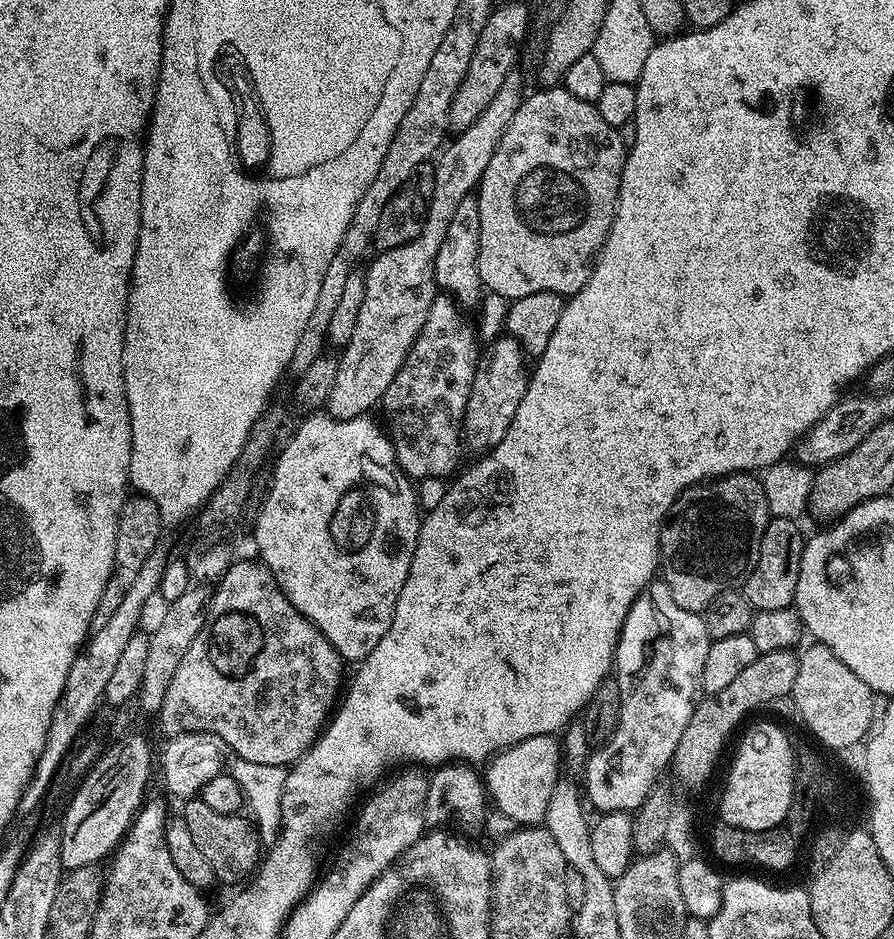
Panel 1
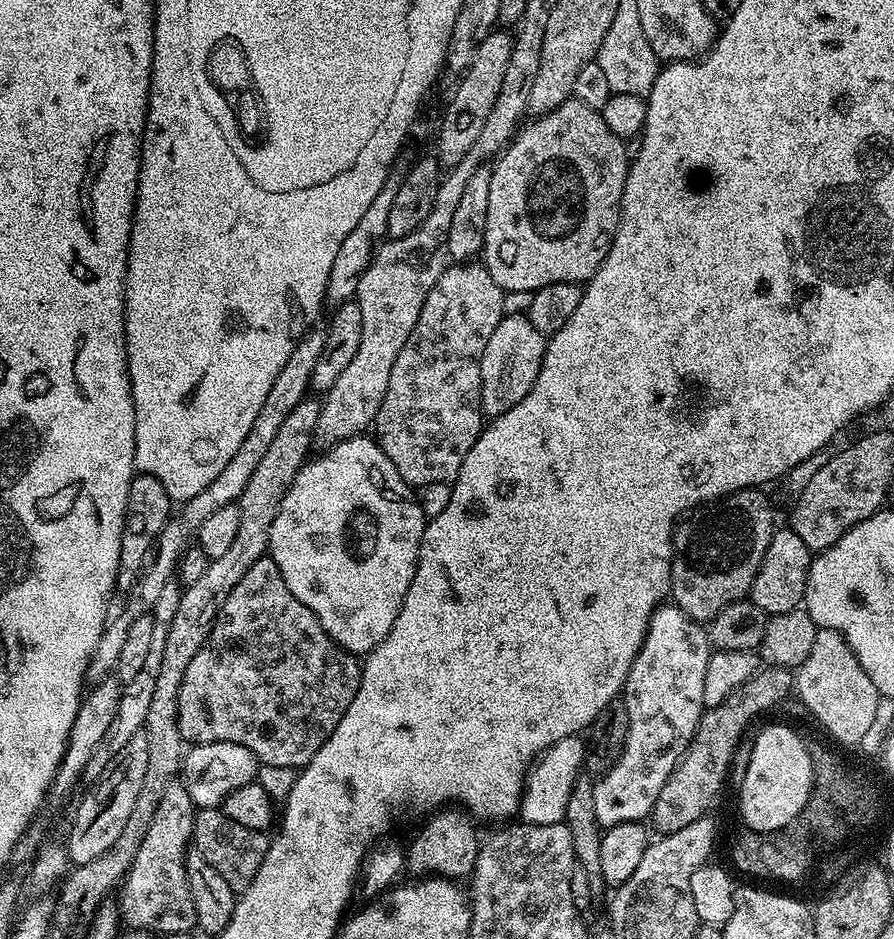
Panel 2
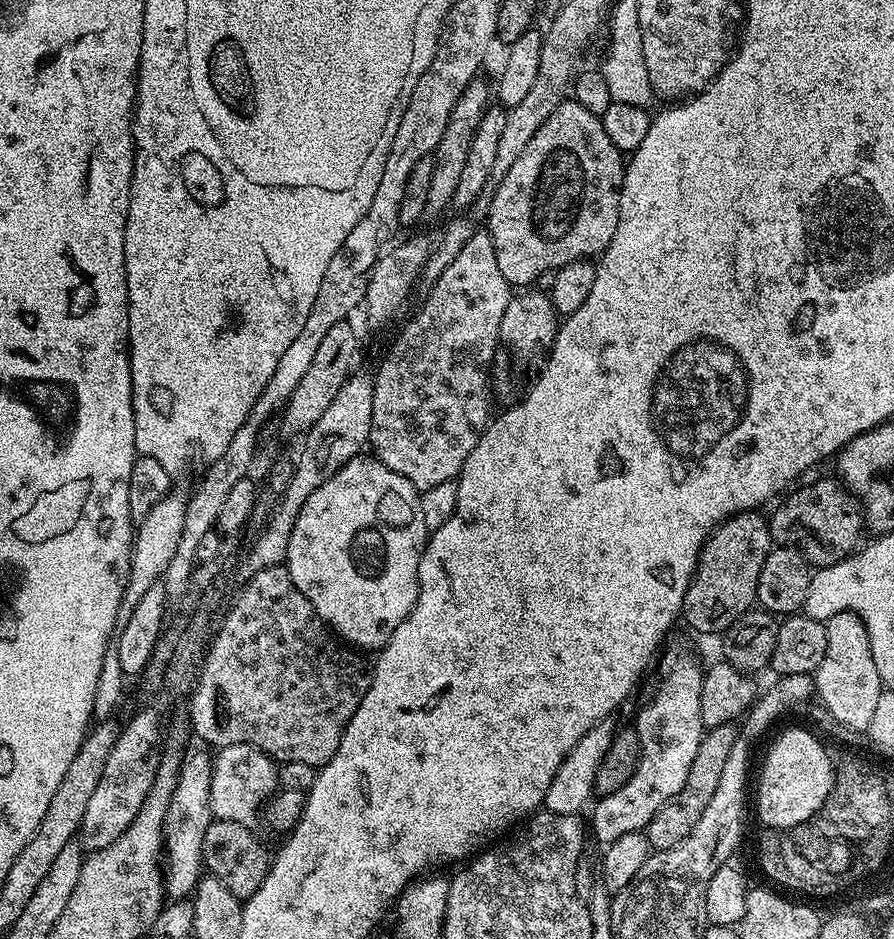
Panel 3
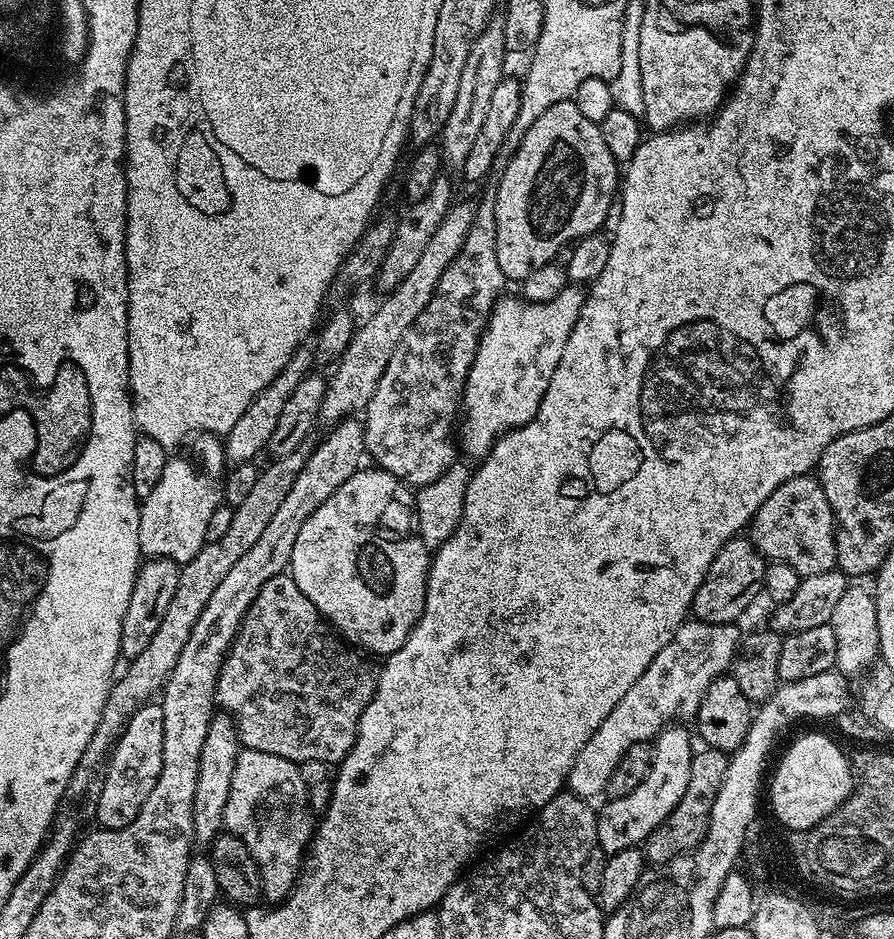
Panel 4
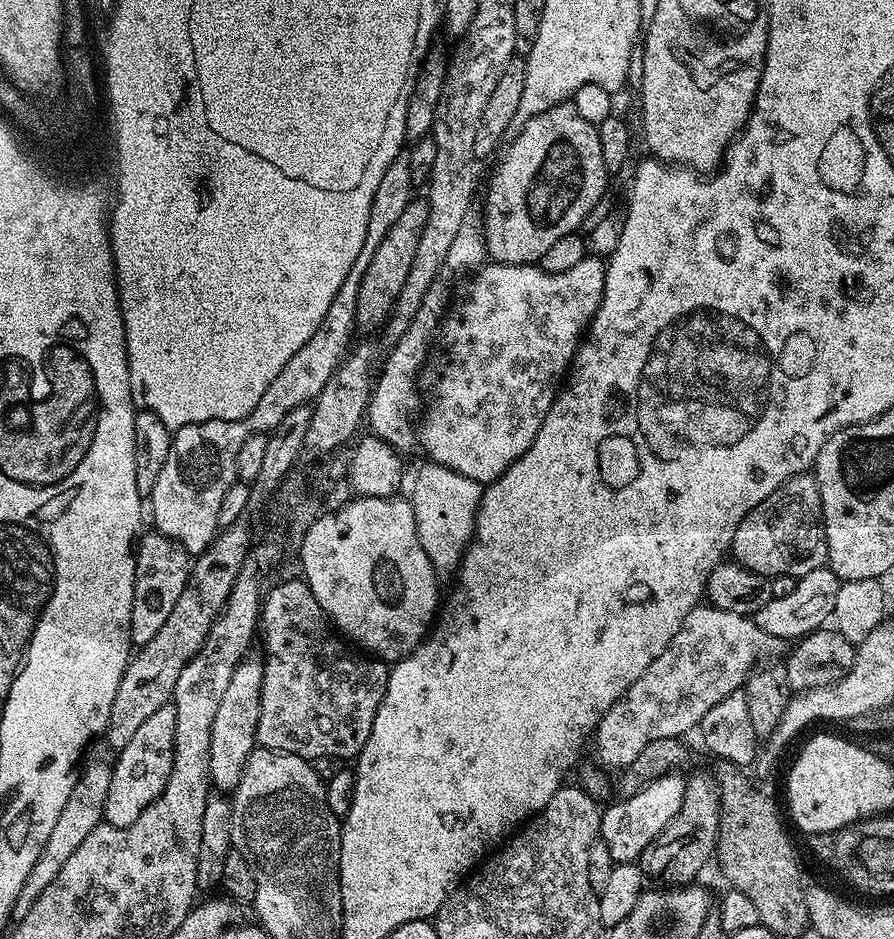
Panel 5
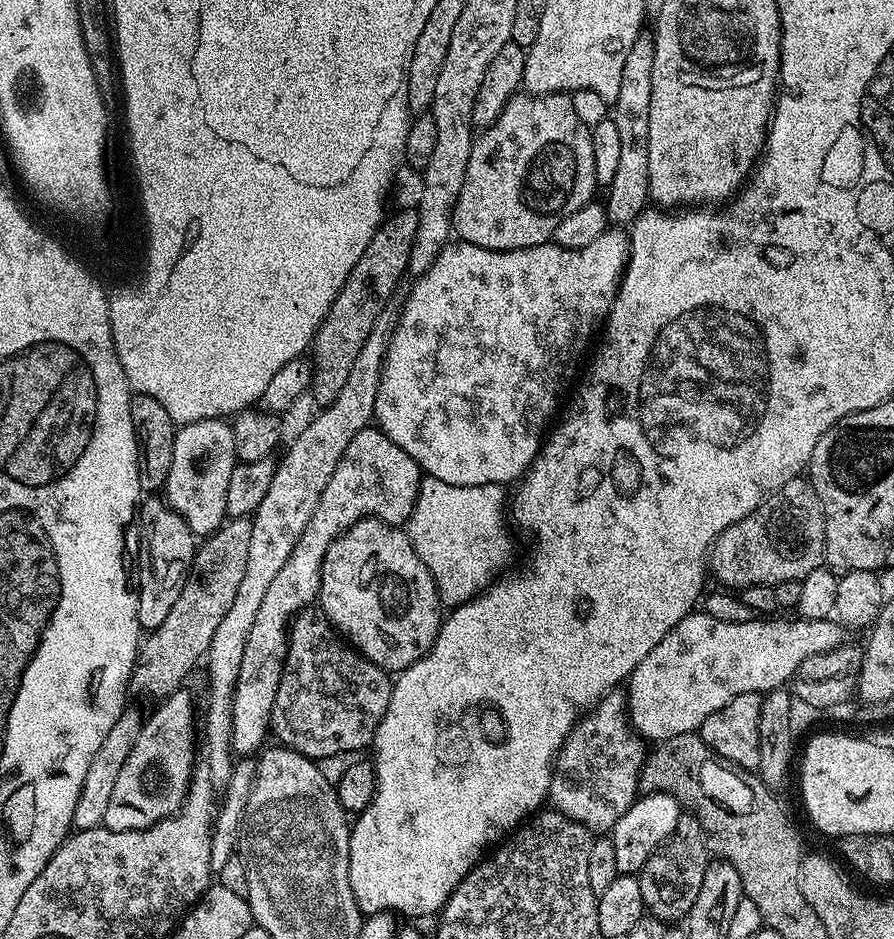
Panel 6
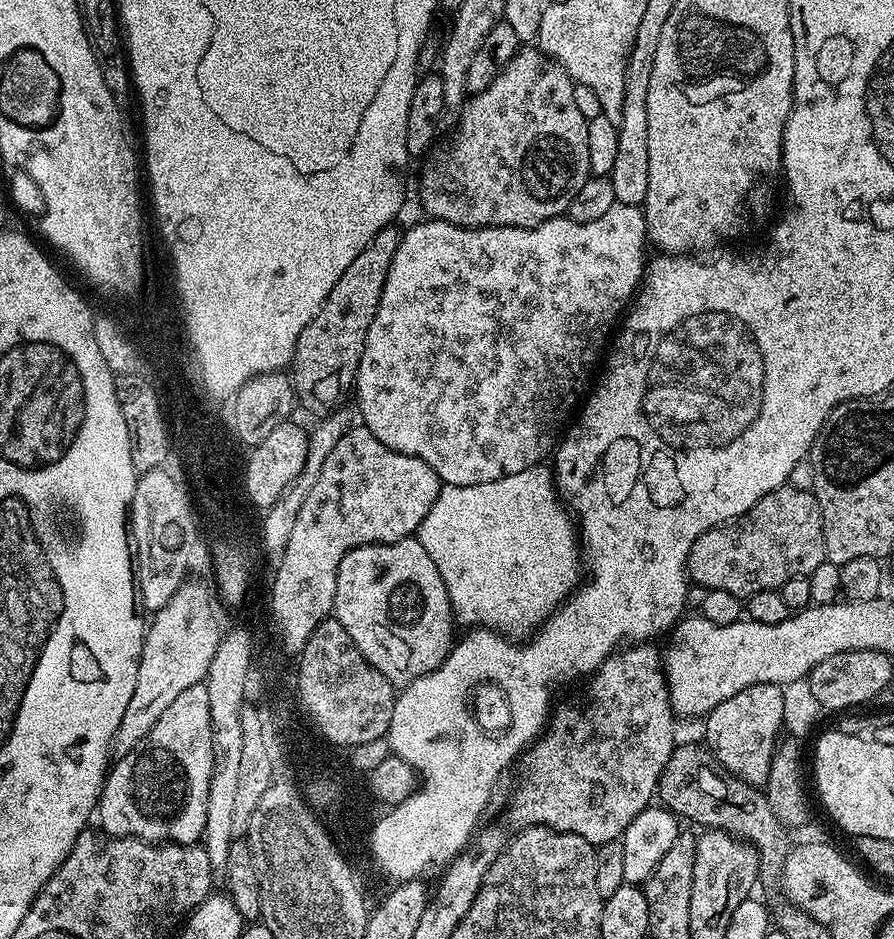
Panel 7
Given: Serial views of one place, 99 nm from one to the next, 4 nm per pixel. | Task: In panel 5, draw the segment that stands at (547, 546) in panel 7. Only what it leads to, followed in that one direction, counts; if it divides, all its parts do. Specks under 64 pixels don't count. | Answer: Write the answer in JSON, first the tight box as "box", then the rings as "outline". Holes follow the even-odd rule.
{"box":[410,462,482,573],"outline":[[[424,462],[412,480],[410,499],[414,510],[414,522],[418,530],[418,542],[426,550],[432,567],[437,573],[455,573],[460,560],[476,530],[476,511],[480,505],[482,485],[466,474],[458,474],[441,464]]]}

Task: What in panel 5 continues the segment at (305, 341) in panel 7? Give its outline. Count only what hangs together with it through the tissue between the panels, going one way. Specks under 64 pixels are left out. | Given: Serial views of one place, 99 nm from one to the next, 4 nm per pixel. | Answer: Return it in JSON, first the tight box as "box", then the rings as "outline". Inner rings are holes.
{"box":[356,199,427,332],"outline":[[[411,199],[394,226],[387,231],[386,238],[379,243],[378,250],[362,277],[361,290],[358,292],[356,328],[360,332],[372,332],[376,327],[377,331],[391,316],[398,294],[406,283],[406,274],[410,274],[410,262],[414,262],[414,250],[418,250],[418,240],[422,238],[427,217],[427,199]]]}

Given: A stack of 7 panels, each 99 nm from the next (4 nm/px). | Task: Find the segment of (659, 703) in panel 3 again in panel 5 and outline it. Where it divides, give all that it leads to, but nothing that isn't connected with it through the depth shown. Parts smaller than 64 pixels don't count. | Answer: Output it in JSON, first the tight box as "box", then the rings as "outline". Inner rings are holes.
{"box":[599,774,685,864],"outline":[[[669,774],[650,781],[638,794],[617,799],[617,804],[603,809],[600,818],[599,839],[606,842],[610,849],[610,858],[616,864],[635,864],[643,857],[647,848],[656,843],[658,834],[666,830],[670,818],[678,814],[678,806],[682,806],[685,777],[680,774]]]}

